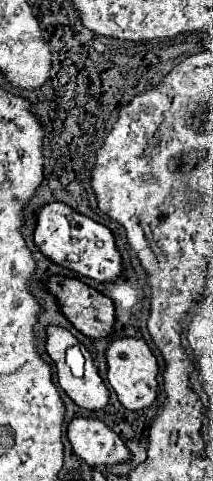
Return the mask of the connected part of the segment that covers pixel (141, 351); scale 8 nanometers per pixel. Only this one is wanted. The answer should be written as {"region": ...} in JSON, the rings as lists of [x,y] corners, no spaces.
{"region":[[[124,337],[124,339],[112,341],[106,351],[106,361],[108,361],[108,381],[118,395],[118,401],[126,409],[140,411],[140,409],[150,407],[156,401],[156,397],[158,397],[158,379],[156,379],[158,361],[144,339]]]}

